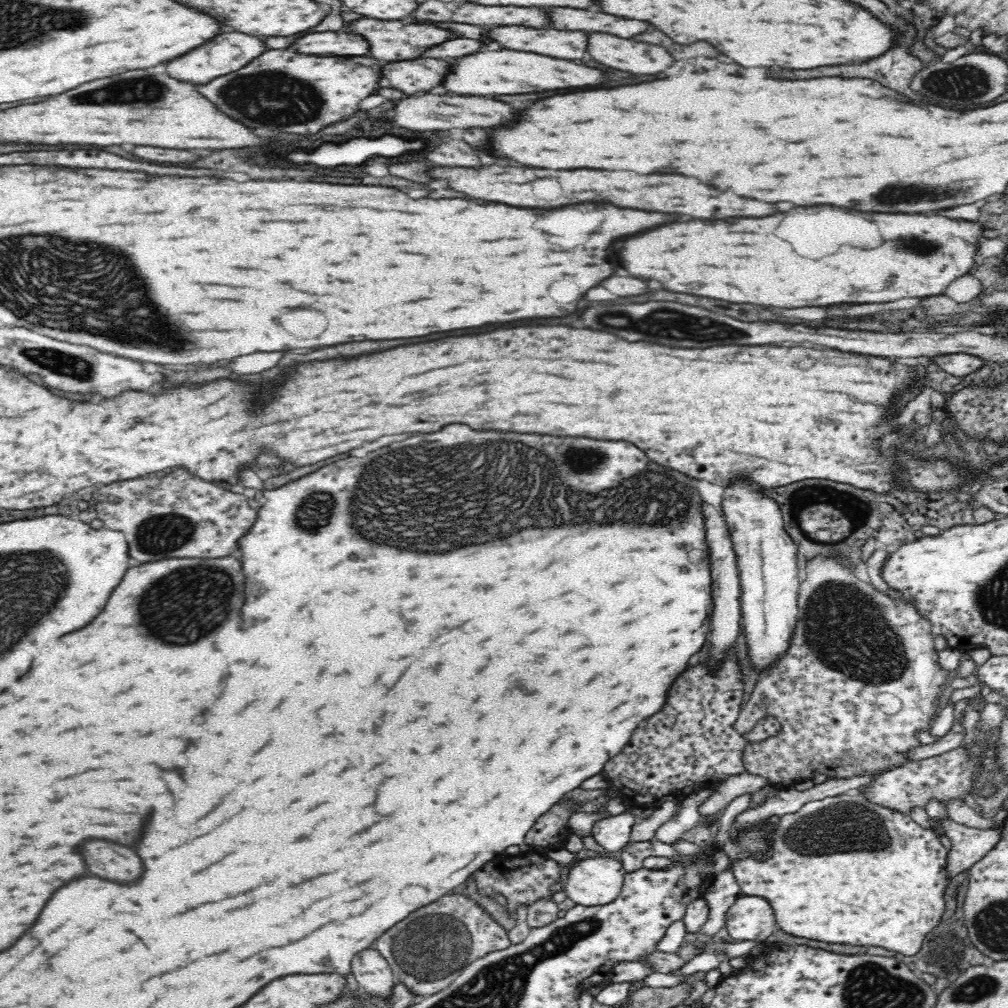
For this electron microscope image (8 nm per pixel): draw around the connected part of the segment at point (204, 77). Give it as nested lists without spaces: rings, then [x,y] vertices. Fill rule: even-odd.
[[[224,32],[224,34],[218,34],[218,38],[212,38],[212,42],[206,42],[204,46],[196,46],[196,50],[188,50],[188,54],[174,58],[172,62],[164,64],[164,68],[170,78],[176,78],[180,82],[206,84],[214,80],[216,76],[242,68],[244,64],[248,64],[252,58],[256,58],[262,52],[264,52],[264,44],[256,36],[248,36],[240,32]]]

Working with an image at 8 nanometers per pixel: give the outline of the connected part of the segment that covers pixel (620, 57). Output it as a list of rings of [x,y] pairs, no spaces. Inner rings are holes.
[[[590,32],[586,50],[592,60],[618,70],[628,70],[634,74],[656,74],[672,64],[672,56],[654,44],[638,44],[632,40],[614,38],[608,34]]]

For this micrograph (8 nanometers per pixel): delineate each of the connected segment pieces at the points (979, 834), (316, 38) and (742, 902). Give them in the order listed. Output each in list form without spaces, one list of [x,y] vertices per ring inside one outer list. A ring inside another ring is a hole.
[[[928,816],[928,822],[930,822],[930,828],[942,830],[950,838],[952,846],[948,850],[948,858],[944,864],[944,870],[950,880],[954,876],[958,876],[960,872],[968,872],[1000,840],[1000,828],[996,828],[996,830],[968,828],[968,826],[954,822],[948,816],[944,816],[944,818]]]
[[[310,32],[296,38],[290,48],[308,56],[366,56],[368,44],[358,34]]]
[[[740,896],[734,900],[734,904],[726,912],[726,930],[728,934],[738,940],[756,940],[756,942],[768,942],[768,938],[774,934],[772,908],[764,898],[752,898],[752,896]]]

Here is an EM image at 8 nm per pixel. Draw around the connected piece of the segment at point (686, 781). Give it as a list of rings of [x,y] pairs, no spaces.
[[[732,648],[732,654],[726,654],[714,670],[708,662],[688,664],[668,688],[664,706],[644,726],[638,724],[628,746],[604,766],[602,776],[626,806],[658,808],[664,802],[682,804],[692,794],[716,788],[728,776],[746,772],[744,750],[748,750],[748,744],[766,742],[782,732],[780,720],[766,716],[756,722],[754,730],[738,734],[736,722],[744,708],[742,660]]]

